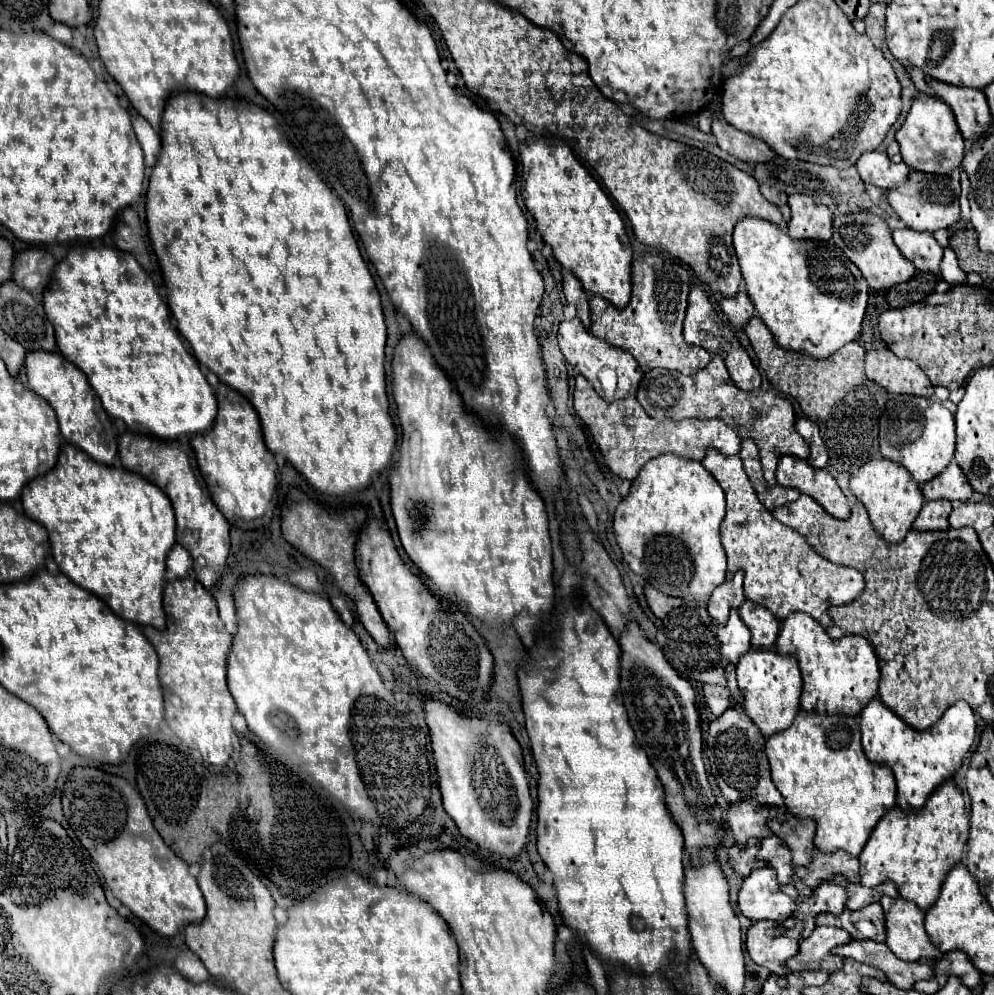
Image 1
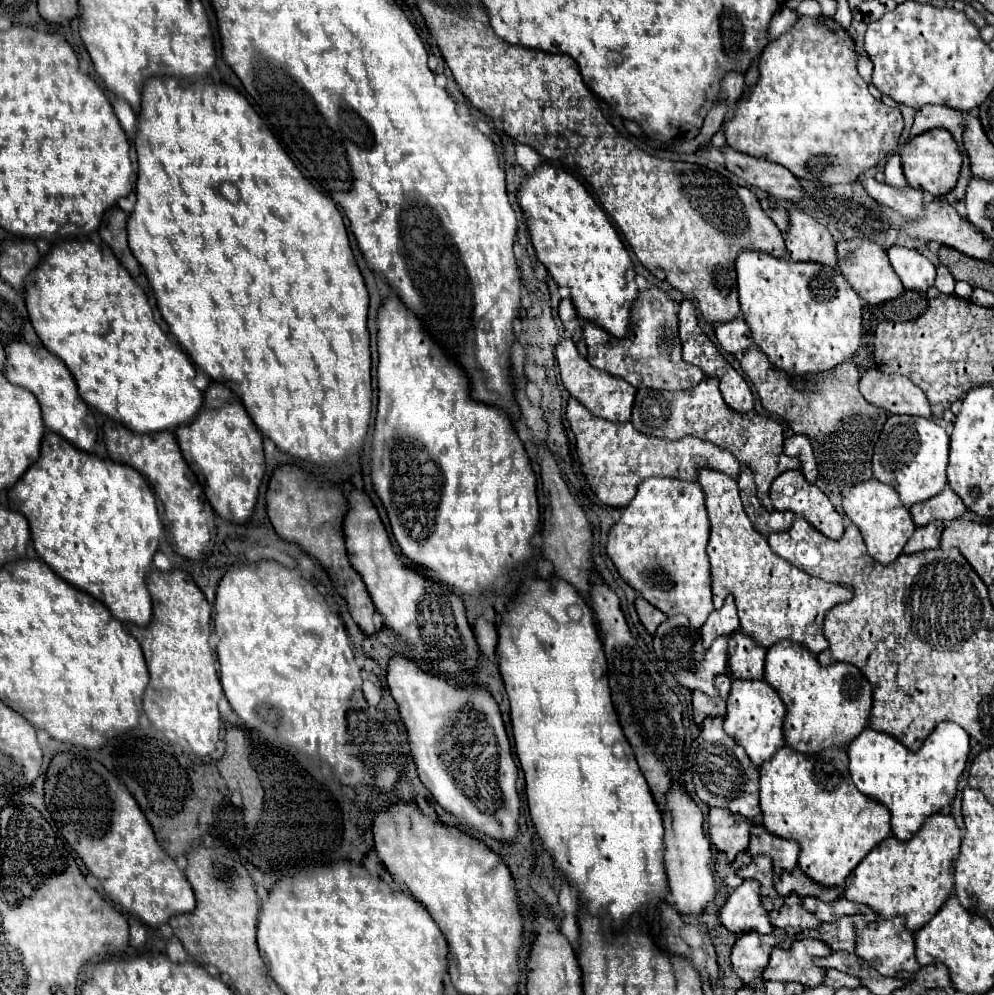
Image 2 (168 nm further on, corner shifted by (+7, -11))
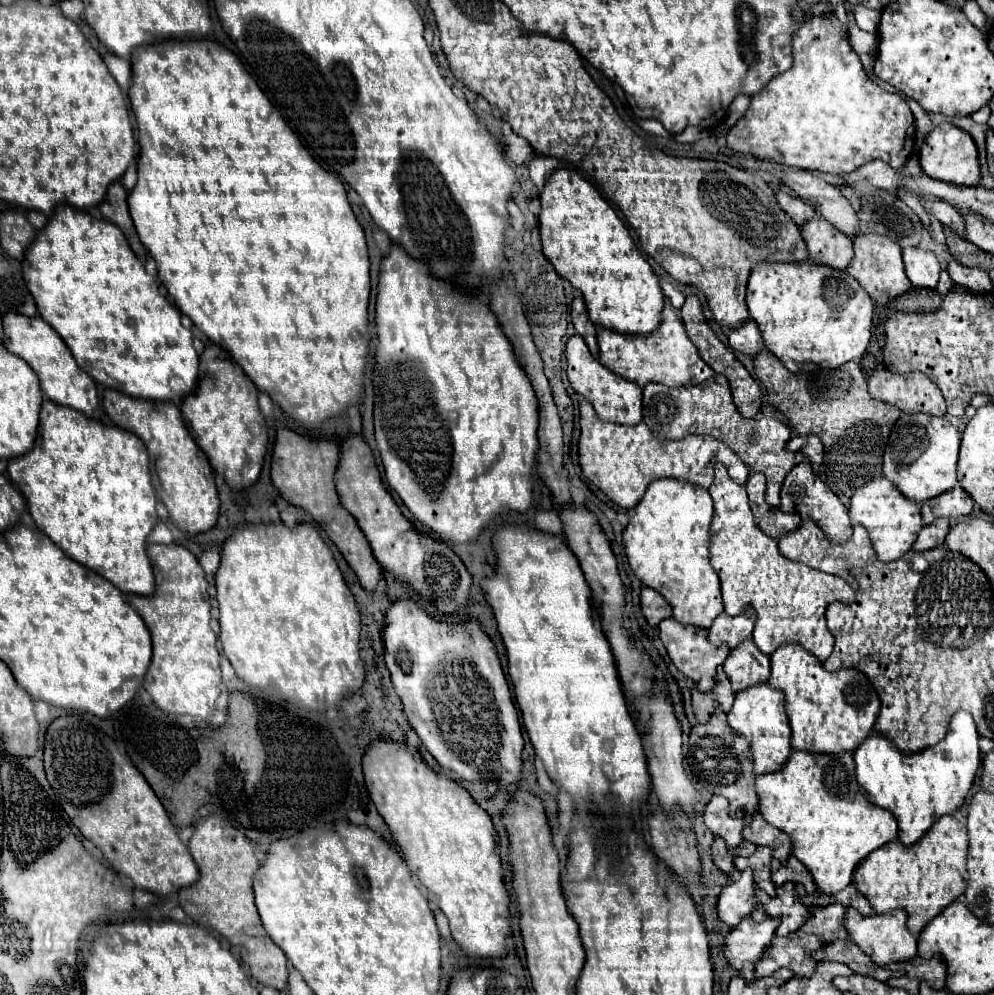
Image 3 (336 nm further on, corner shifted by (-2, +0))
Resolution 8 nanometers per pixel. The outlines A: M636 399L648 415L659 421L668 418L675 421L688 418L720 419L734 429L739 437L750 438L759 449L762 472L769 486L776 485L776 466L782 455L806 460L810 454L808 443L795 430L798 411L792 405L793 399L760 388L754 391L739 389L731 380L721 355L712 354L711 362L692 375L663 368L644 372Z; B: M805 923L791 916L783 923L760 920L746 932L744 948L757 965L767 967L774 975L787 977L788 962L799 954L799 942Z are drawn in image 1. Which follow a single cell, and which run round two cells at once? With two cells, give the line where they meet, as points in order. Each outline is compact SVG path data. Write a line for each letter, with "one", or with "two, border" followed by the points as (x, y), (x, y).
A: one
B: one

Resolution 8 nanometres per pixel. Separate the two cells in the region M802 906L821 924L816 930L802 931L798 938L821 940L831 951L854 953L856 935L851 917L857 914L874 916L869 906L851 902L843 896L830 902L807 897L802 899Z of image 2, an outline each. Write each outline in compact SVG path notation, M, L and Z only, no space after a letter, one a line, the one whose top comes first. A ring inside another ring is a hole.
M839 896L830 902L820 901L814 897L807 897L802 899L802 906L807 912L816 916L819 922L830 922L831 920L836 920L842 916L855 916L861 914L863 916L874 916L874 911L866 905L851 902Z
M842 916L830 922L821 923L816 930L799 933L798 938L816 939L825 942L831 951L854 953L856 935L851 917Z

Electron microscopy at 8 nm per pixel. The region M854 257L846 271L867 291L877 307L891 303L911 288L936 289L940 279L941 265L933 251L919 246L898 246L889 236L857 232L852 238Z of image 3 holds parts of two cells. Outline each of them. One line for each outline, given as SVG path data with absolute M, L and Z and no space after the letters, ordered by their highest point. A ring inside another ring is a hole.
M857 232L852 238L854 257L846 271L867 291L877 307L891 303L912 288L907 278L902 259L902 247L893 242L889 236Z
M919 246L904 247L902 259L912 288L937 288L942 270L939 259L933 251L919 248Z

